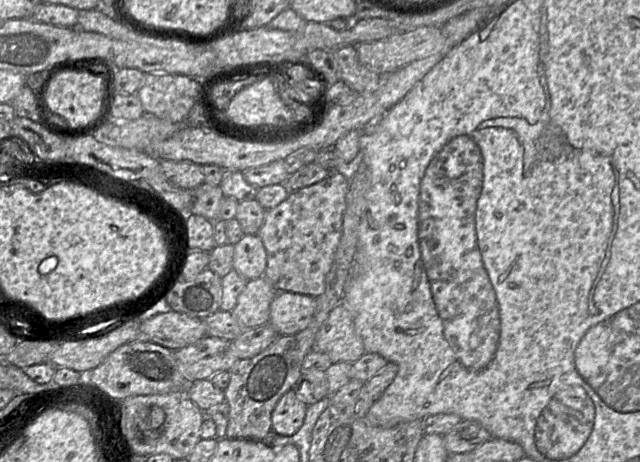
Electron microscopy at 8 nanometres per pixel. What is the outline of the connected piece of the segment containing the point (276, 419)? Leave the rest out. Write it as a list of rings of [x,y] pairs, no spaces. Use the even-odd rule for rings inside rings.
[[[290,389],[276,403],[271,414],[272,430],[278,435],[295,434],[304,422],[307,404]]]

